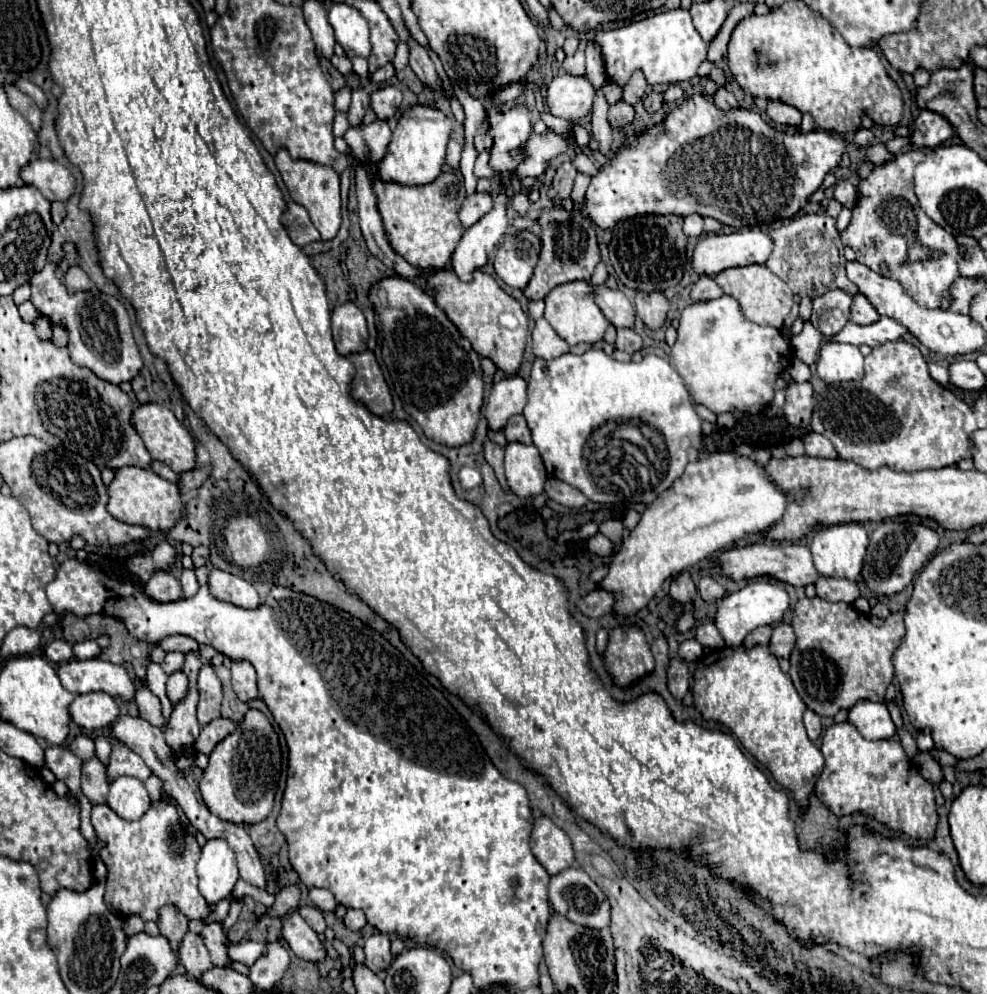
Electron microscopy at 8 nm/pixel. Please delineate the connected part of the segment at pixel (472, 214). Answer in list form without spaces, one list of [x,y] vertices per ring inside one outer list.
[[[472,193],[464,199],[460,211],[458,211],[458,219],[462,223],[464,229],[472,227],[482,215],[486,215],[492,207],[492,195],[488,193]]]

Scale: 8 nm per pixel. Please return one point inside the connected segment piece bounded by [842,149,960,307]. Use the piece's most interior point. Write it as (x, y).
(924, 264)

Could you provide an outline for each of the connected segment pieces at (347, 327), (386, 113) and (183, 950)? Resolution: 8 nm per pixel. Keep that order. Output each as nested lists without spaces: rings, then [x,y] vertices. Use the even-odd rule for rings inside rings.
[[[344,303],[332,311],[332,333],[336,351],[340,355],[350,355],[366,349],[368,327],[364,313],[352,303]]]
[[[394,85],[378,89],[370,97],[372,97],[370,99],[370,107],[378,115],[378,119],[384,119],[384,121],[390,119],[390,117],[394,117],[394,113],[398,111],[398,107],[402,103],[402,93]]]
[[[186,933],[184,941],[180,945],[180,951],[178,951],[178,959],[186,967],[186,973],[190,977],[200,977],[202,973],[206,973],[208,969],[214,967],[206,945],[202,943],[200,935],[194,935],[194,933]]]

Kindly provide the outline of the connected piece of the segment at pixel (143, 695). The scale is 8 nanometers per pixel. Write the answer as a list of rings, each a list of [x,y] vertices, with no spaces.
[[[138,687],[138,693],[136,693],[136,705],[138,705],[138,715],[142,719],[146,719],[148,723],[156,725],[156,727],[164,727],[166,719],[162,715],[162,705],[160,705],[160,699],[148,689],[144,687]]]

